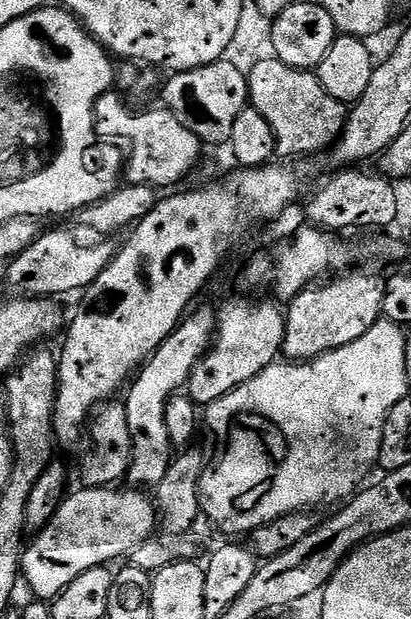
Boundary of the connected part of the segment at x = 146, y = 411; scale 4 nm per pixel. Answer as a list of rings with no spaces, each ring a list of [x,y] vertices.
[[[193,312],[183,319],[175,332],[138,369],[128,388],[128,400],[124,402],[130,426],[128,480],[131,485],[141,486],[146,490],[153,489],[160,482],[160,478],[164,478],[172,459],[172,445],[166,421],[166,407],[170,397],[189,385],[195,366],[204,359],[214,343],[215,313]]]

